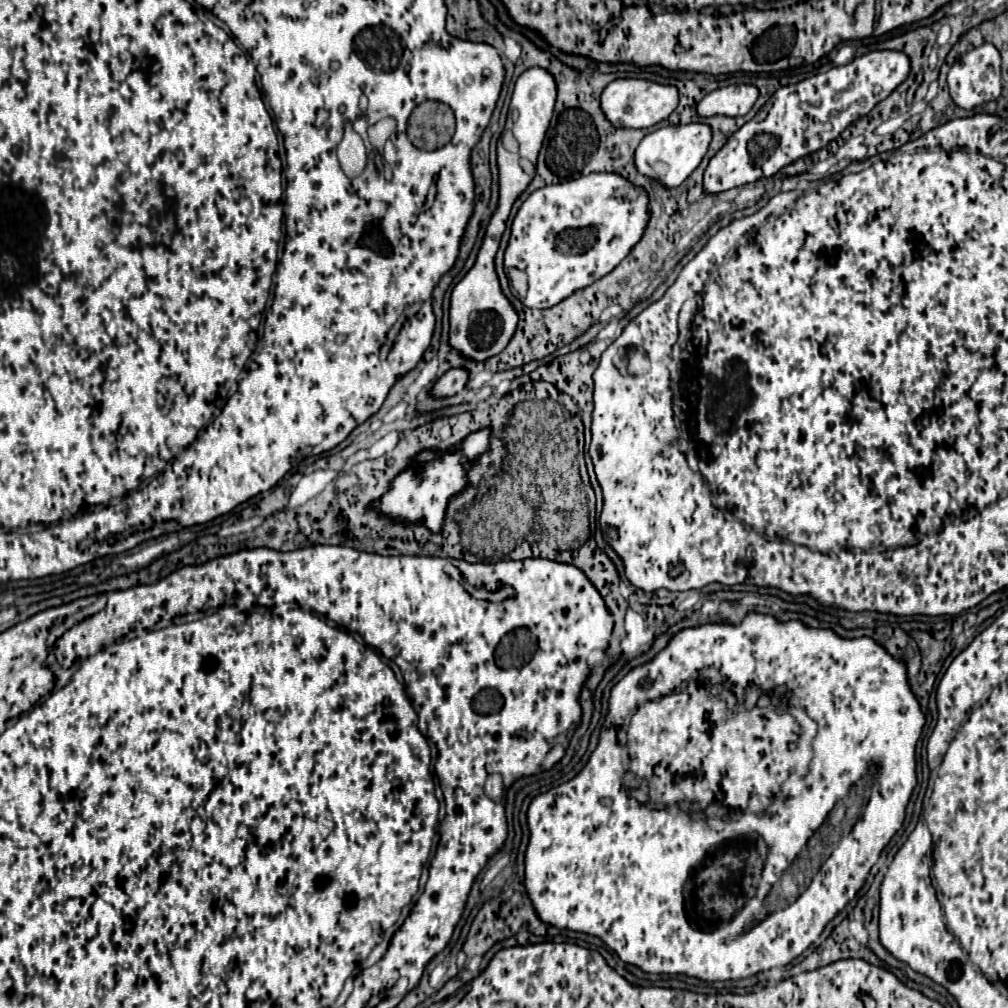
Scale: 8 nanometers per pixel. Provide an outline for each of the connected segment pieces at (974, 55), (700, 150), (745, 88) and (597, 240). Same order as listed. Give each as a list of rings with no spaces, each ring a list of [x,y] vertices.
[[[982,44],[972,48],[970,52],[966,52],[964,56],[960,56],[950,72],[948,72],[948,86],[950,86],[950,96],[952,100],[964,108],[964,110],[972,110],[984,102],[996,100],[1002,92],[1002,84],[1000,84],[1000,52],[996,50],[994,44]]]
[[[692,122],[692,124],[678,124],[678,126],[662,126],[640,142],[636,148],[636,168],[640,174],[646,174],[648,178],[656,178],[662,182],[666,188],[680,186],[702,162],[708,146],[712,142],[712,128],[702,122]]]
[[[752,84],[724,86],[704,96],[704,100],[698,104],[698,114],[700,116],[714,116],[714,114],[744,116],[754,106],[756,98],[758,98],[758,88]]]
[[[592,172],[576,180],[544,186],[528,196],[512,222],[512,236],[506,248],[506,266],[524,268],[528,274],[528,308],[550,308],[568,298],[574,290],[586,288],[612,272],[630,250],[642,240],[650,222],[650,202],[644,188],[616,172]]]

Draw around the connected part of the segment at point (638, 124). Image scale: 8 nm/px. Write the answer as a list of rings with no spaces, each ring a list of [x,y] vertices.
[[[618,78],[602,92],[602,110],[616,128],[650,128],[666,120],[678,106],[678,88],[644,78]]]

